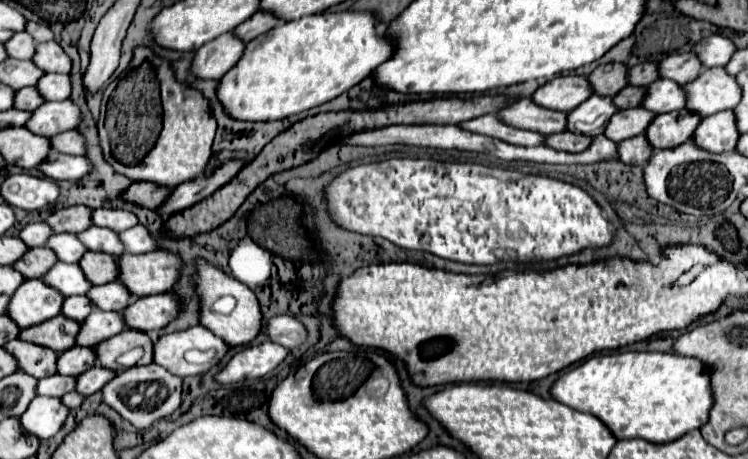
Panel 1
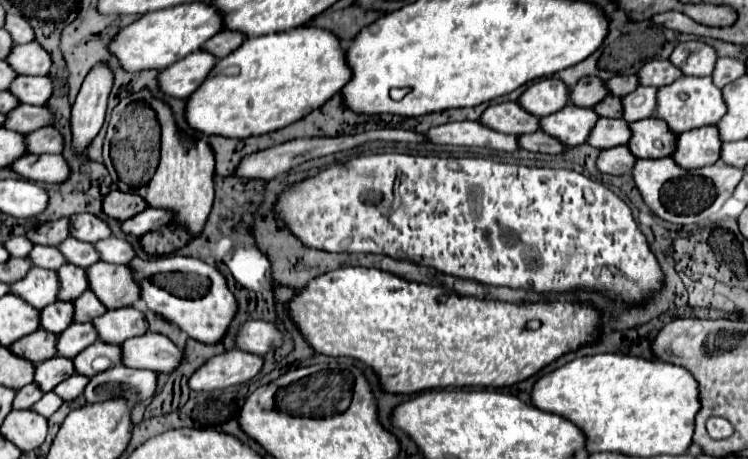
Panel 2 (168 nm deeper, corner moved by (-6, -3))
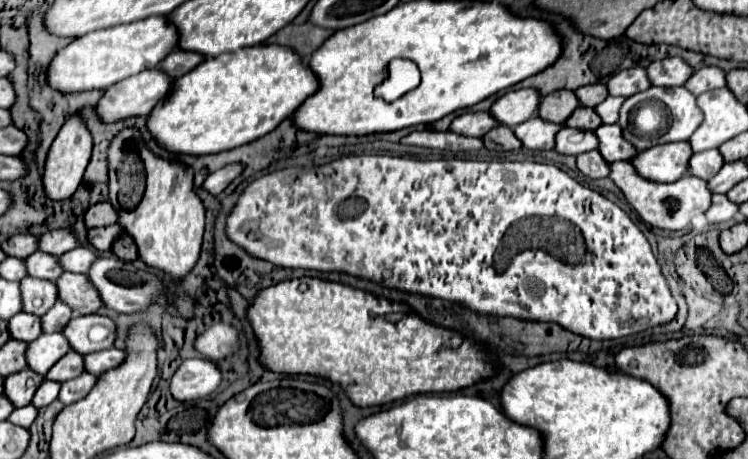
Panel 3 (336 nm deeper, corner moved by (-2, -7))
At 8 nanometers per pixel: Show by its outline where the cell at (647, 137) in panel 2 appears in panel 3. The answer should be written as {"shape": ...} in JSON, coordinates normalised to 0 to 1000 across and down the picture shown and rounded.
{"shape":[[[806,272],[803,281],[795,281],[795,294],[801,298],[803,312],[803,338],[820,355],[820,351],[841,351],[846,346],[854,325],[846,320],[846,312],[841,312],[833,298],[833,281],[828,272]]]}

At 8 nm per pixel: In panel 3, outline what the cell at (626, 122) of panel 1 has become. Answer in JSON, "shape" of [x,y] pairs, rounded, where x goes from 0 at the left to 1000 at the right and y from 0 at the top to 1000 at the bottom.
{"shape":[[[755,277],[745,294],[742,329],[758,333],[758,338],[777,338],[777,333],[793,329],[798,320],[801,320],[801,303],[798,303],[798,294],[793,285]]]}

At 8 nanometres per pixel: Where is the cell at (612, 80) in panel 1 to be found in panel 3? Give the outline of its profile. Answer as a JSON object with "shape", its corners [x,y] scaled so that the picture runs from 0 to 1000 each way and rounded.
{"shape":[[[742,198],[723,216],[721,251],[739,268],[755,268],[774,229],[777,224],[766,198]]]}

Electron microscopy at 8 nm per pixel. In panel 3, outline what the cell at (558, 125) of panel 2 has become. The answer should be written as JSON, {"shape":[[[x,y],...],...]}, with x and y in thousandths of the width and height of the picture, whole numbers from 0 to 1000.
{"shape":[[[713,255],[689,277],[689,294],[699,307],[699,320],[707,325],[742,325],[742,298],[755,272],[729,264],[726,255]]]}

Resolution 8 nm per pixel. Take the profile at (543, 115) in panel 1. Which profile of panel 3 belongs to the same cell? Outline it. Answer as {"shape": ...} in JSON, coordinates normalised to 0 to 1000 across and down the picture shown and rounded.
{"shape":[[[619,246],[603,268],[603,285],[611,285],[614,294],[627,294],[627,298],[648,298],[656,281],[667,277],[670,268],[654,246]]]}

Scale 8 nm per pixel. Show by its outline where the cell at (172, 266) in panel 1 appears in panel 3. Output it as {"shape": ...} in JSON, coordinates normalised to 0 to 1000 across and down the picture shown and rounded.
{"shape":[[[84,595],[76,612],[79,651],[87,656],[103,686],[119,686],[140,669],[130,625],[111,595]]]}

